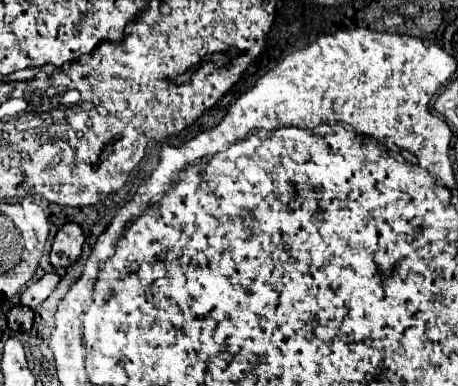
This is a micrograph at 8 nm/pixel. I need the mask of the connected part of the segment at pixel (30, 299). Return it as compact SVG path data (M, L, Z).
M50 272L50 274L44 274L40 280L32 282L24 292L22 292L22 304L28 306L28 308L36 308L40 302L44 302L52 292L54 288L58 286L60 282L60 276L56 272Z

